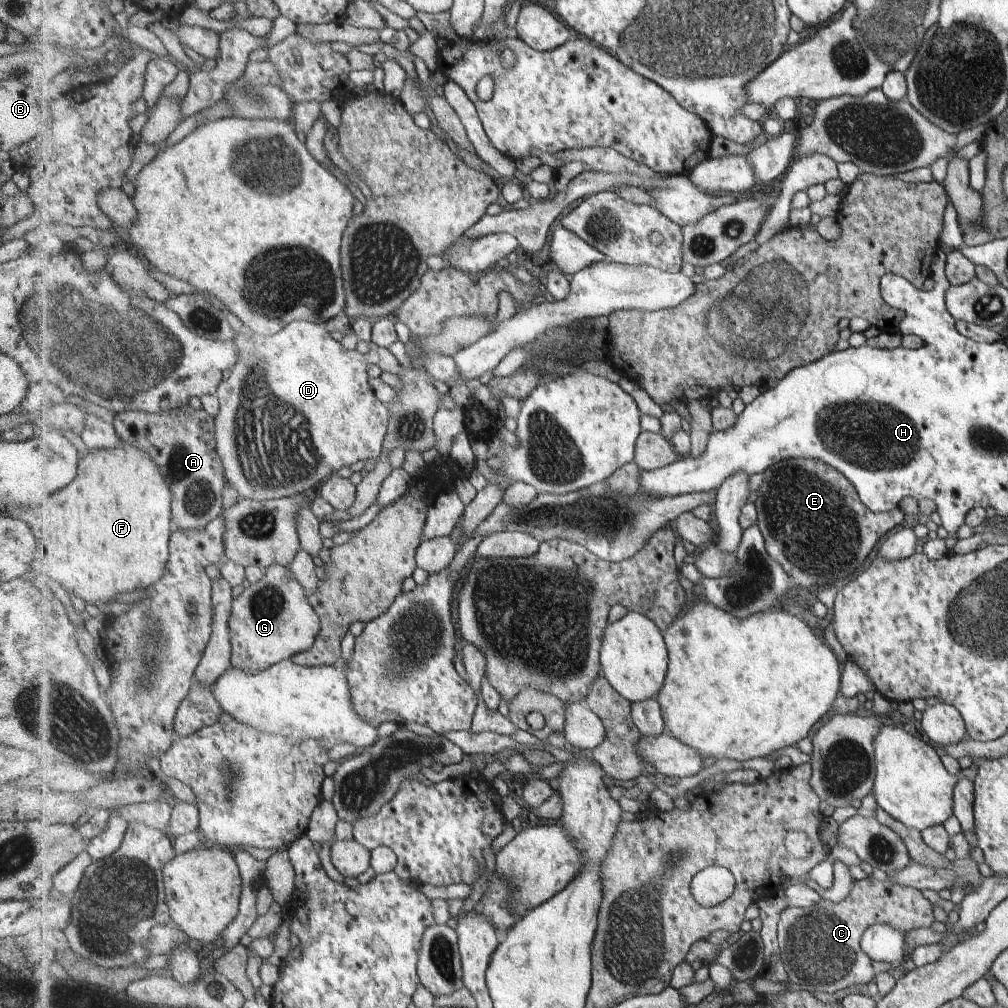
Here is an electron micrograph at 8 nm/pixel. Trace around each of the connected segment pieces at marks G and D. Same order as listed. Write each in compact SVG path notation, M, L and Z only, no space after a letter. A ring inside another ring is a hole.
M274 564L260 581L246 584L244 591L234 598L228 627L231 667L262 671L311 650L322 630L322 620L291 566Z
M291 321L283 329L283 334L277 334L273 338L259 338L259 336L255 336L255 332L249 334L249 338L245 338L245 334L239 334L237 336L238 347L240 348L240 359L233 366L231 374L227 376L227 380L223 380L219 392L216 394L220 400L220 411L216 416L214 436L217 442L219 456L222 458L224 464L226 480L236 490L239 499L282 499L303 494L307 495L316 492L325 480L337 473L337 470L341 470L343 466L351 466L351 464L355 464L359 460L367 460L367 458L378 459L381 456L382 446L388 433L390 410L385 403L382 403L377 398L374 393L374 388L369 384L369 376L367 376L367 364L371 363L369 355L368 353L361 354L356 349L345 350L343 344L340 341L337 342L329 332L324 322ZM269 404L279 404L279 420L275 418L273 408Z

